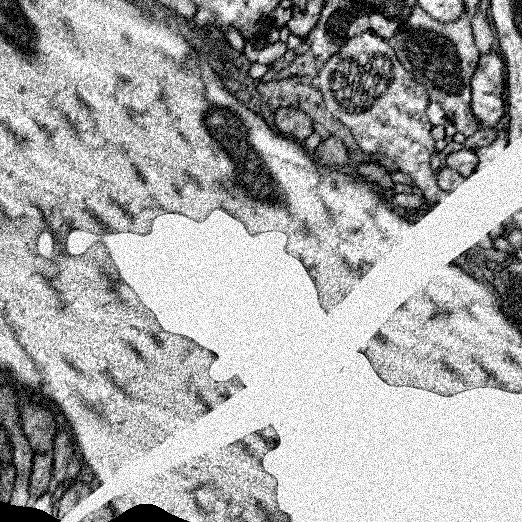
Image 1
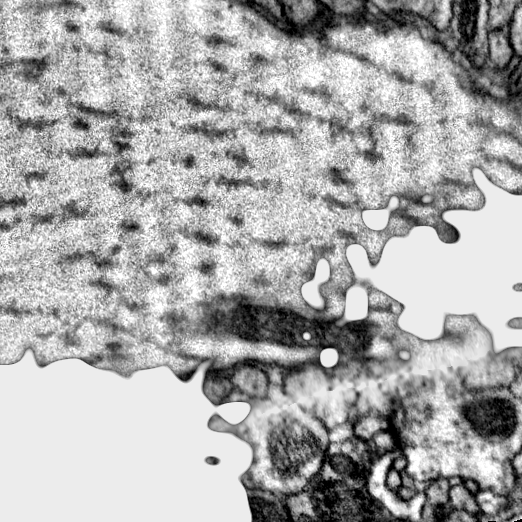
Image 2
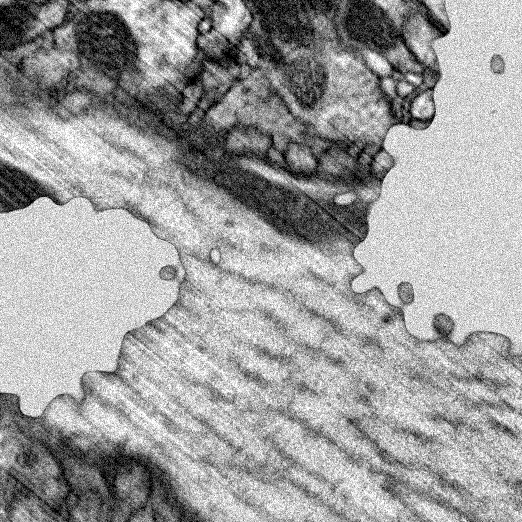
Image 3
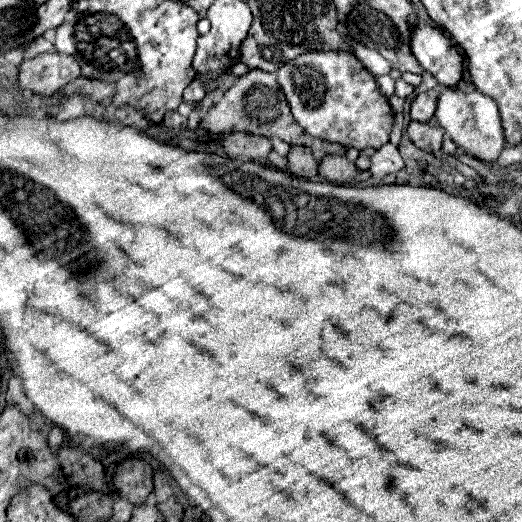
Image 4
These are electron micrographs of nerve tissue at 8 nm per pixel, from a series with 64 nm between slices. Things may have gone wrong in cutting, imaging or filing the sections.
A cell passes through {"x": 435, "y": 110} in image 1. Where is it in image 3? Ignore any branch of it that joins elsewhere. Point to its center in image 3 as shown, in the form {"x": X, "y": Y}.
{"x": 380, "y": 64}

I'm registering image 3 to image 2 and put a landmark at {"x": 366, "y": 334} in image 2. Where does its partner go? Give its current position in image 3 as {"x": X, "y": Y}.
{"x": 174, "y": 159}

